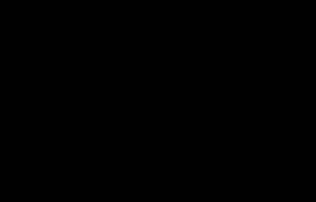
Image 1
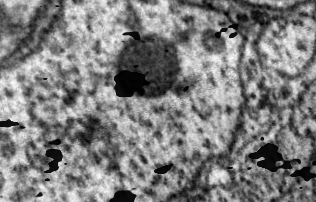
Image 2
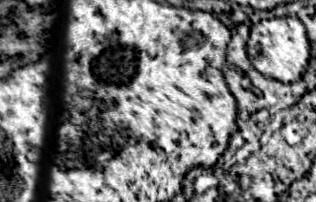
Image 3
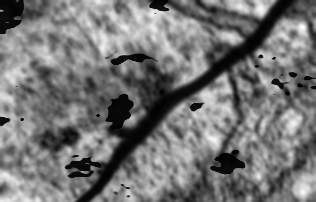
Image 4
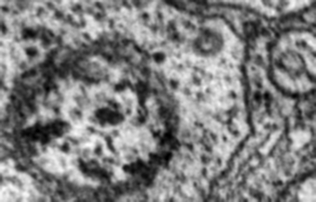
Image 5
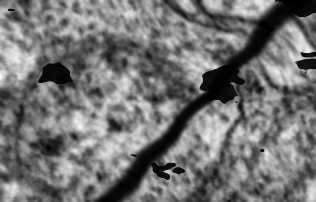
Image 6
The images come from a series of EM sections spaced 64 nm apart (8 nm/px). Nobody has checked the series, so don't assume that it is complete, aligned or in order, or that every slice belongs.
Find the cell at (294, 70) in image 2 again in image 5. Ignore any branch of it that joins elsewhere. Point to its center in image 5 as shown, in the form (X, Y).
(315, 58)

